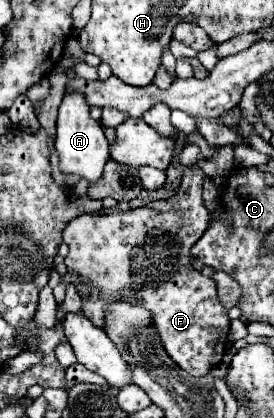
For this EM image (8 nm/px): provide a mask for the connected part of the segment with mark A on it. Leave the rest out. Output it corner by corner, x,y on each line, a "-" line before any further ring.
70,92
64,96
58,112
58,136
56,150
60,154
60,170
66,174
80,174
88,182
96,182
102,176
104,164
108,162
110,144
102,132
102,126
90,116
88,102
80,92

